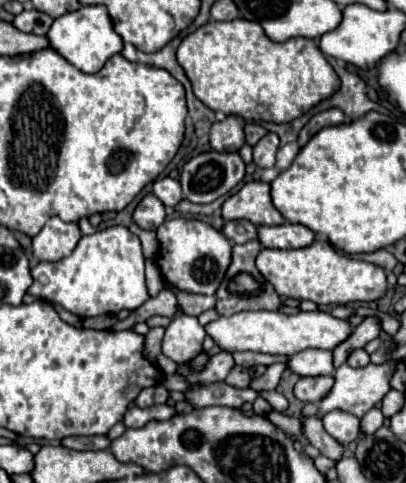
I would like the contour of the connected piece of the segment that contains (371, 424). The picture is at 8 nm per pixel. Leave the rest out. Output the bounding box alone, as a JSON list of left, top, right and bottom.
[360,406,384,436]

